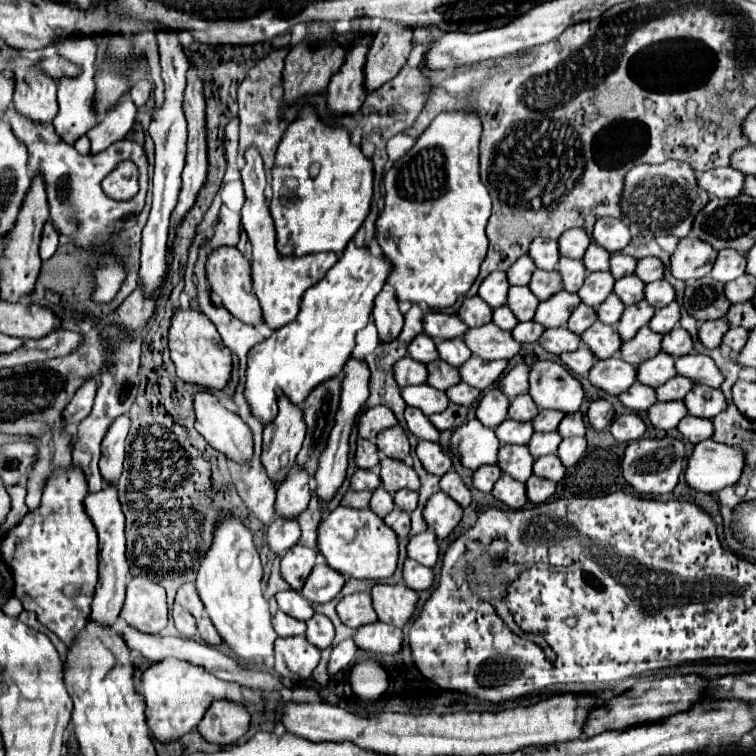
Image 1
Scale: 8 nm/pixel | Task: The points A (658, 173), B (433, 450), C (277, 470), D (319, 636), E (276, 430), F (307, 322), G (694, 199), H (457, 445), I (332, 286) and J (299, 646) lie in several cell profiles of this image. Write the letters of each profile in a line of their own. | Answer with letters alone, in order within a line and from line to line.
A G
B
C E
D
F I
H
J

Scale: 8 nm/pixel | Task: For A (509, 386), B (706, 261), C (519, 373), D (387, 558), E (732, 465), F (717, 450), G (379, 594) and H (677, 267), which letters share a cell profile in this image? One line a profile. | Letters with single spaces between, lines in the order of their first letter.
A C
B H
D
E F
G

